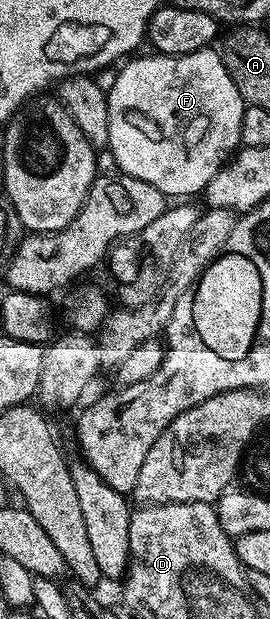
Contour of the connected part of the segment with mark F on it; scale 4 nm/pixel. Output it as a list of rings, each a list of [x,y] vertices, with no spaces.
[[[215,47],[203,48],[194,54],[182,54],[181,56],[151,55],[137,55],[135,58],[129,59],[119,69],[117,81],[114,82],[114,88],[107,93],[108,109],[110,110],[108,148],[112,150],[115,158],[117,158],[117,166],[123,175],[133,176],[135,180],[141,180],[142,182],[150,182],[150,186],[154,186],[159,192],[164,193],[165,197],[192,198],[195,192],[196,195],[203,193],[204,187],[210,182],[210,178],[214,178],[214,174],[218,174],[220,167],[228,163],[237,149],[241,147],[240,131],[242,130],[242,114],[246,105],[243,98],[238,94],[238,86],[234,86],[234,78],[230,78],[230,74],[226,70],[223,55]]]

